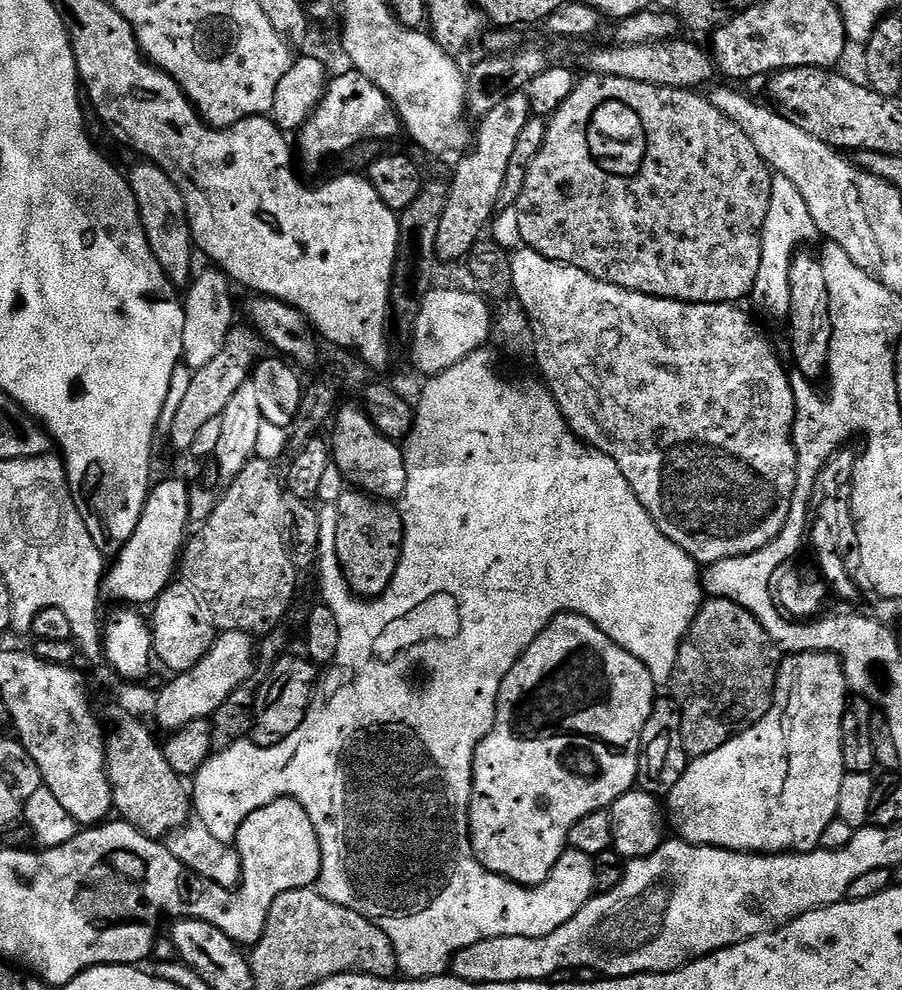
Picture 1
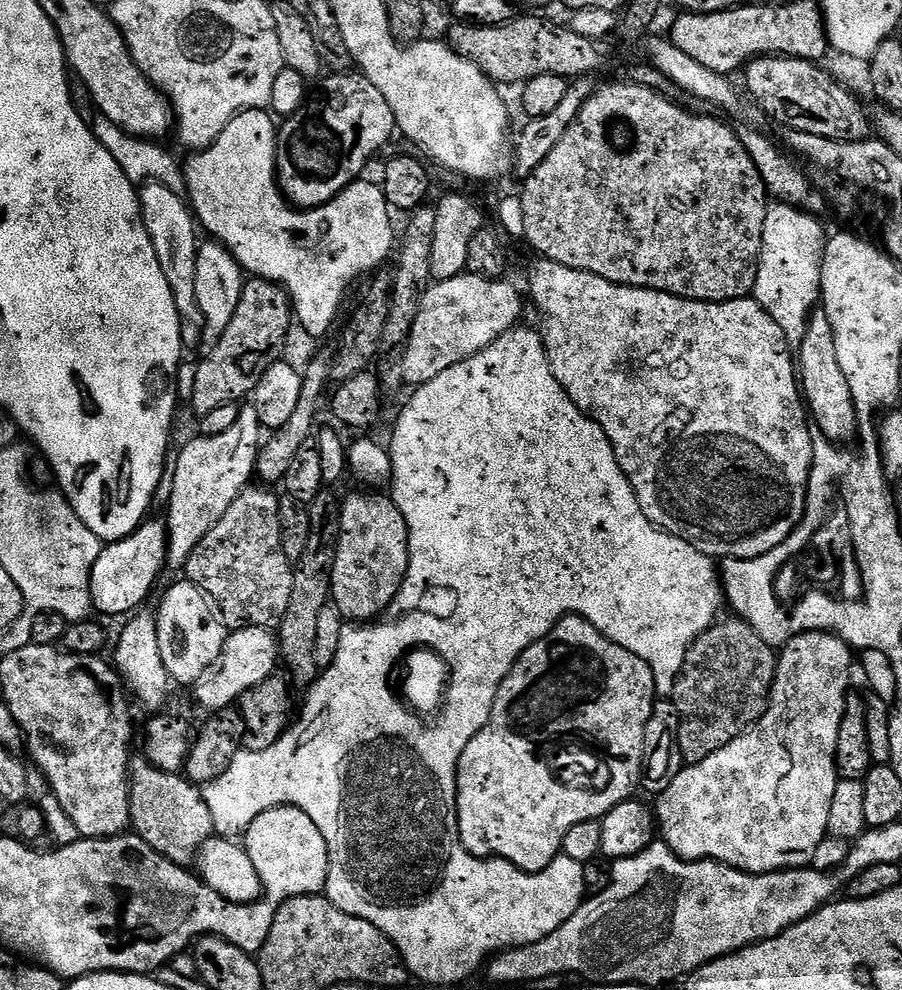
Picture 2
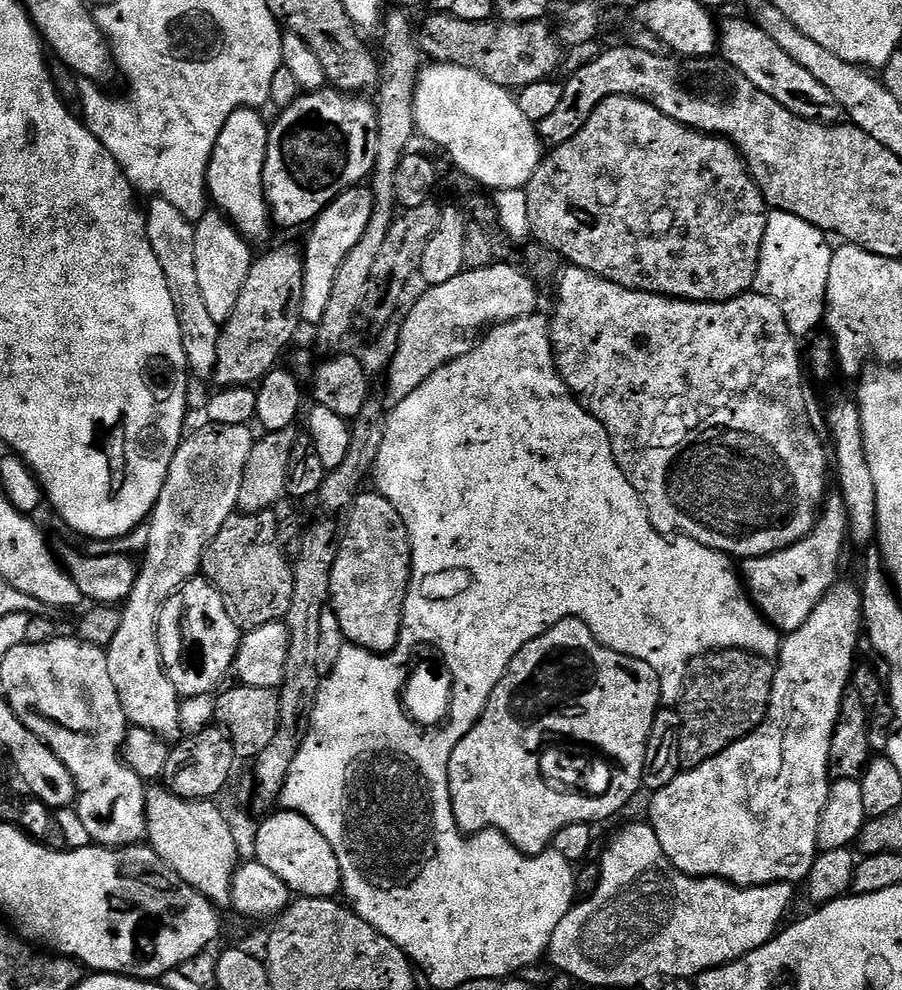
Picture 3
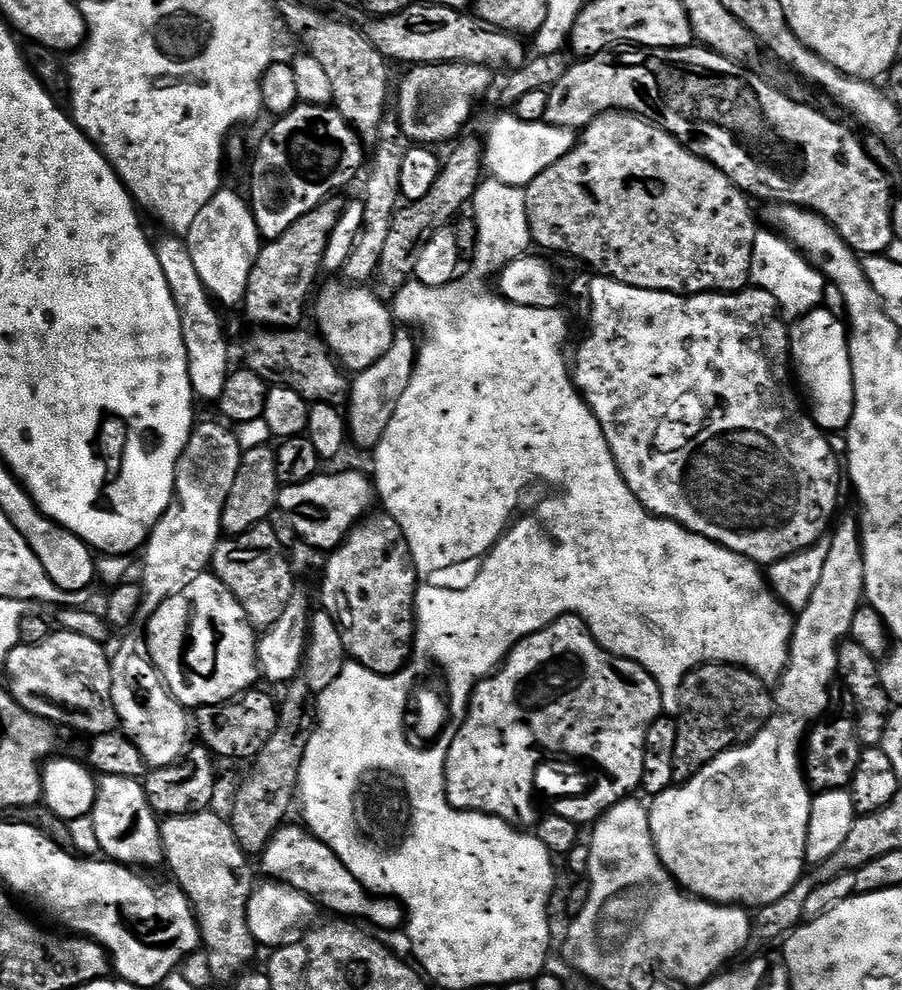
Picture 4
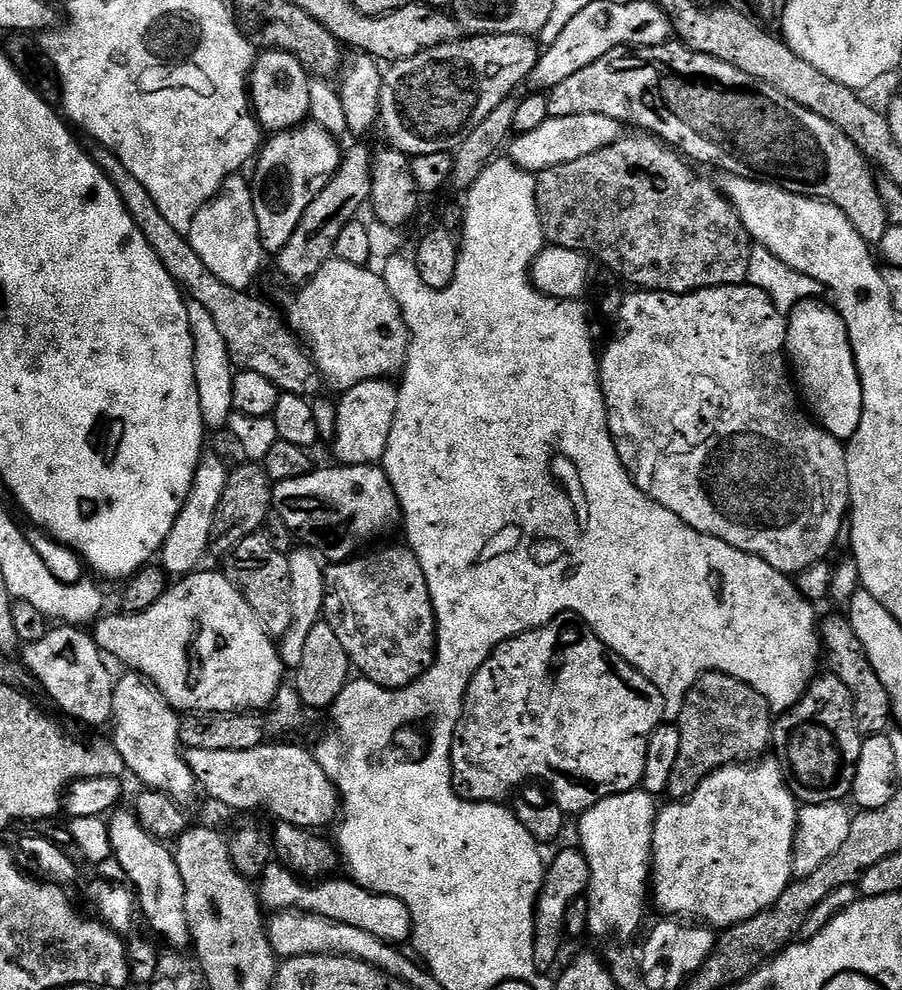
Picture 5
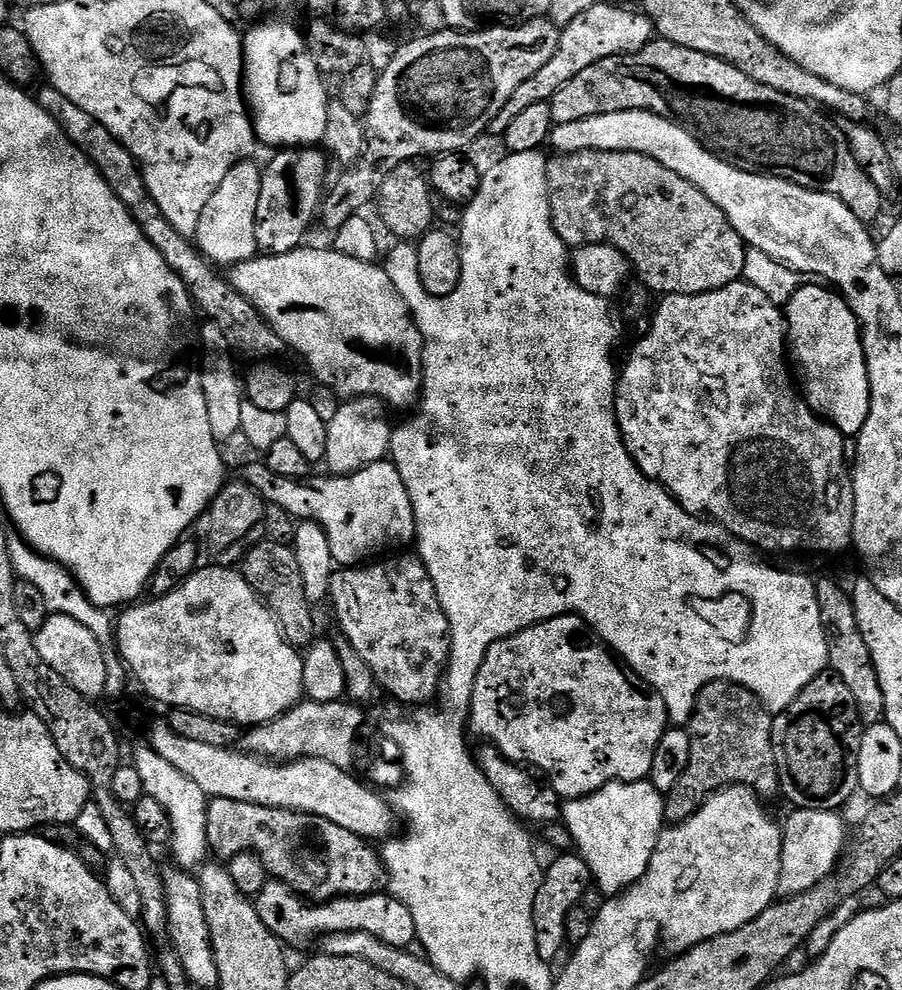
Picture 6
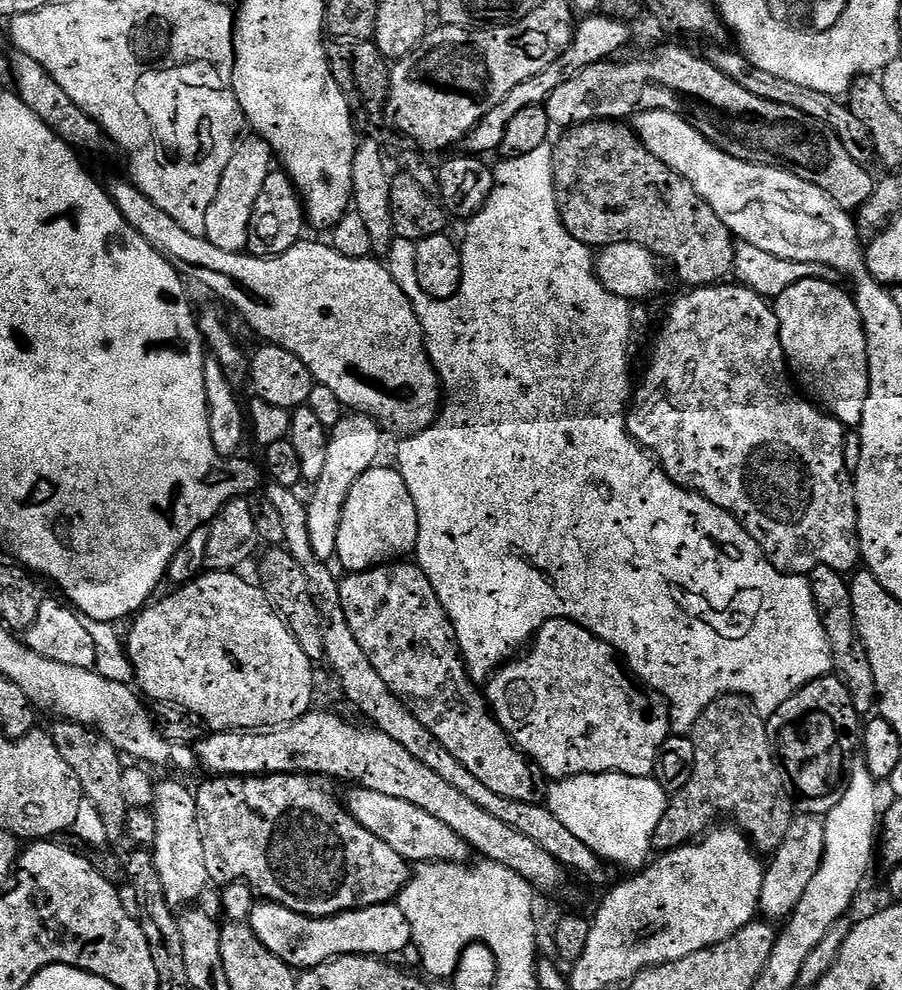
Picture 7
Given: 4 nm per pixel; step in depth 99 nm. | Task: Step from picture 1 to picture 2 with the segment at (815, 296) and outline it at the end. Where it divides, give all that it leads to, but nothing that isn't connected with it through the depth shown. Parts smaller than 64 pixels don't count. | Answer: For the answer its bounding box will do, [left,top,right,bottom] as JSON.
[798,310,861,445]

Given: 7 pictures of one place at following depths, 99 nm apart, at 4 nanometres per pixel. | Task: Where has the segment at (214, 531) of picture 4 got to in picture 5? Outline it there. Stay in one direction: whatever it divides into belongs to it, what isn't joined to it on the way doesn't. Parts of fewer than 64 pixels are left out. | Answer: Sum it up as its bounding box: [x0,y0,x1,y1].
[162,454,229,578]

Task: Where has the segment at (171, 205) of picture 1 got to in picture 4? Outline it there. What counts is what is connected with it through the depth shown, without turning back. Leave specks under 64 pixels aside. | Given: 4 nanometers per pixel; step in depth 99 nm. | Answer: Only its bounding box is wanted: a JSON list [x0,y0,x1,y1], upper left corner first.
[154,234,228,401]

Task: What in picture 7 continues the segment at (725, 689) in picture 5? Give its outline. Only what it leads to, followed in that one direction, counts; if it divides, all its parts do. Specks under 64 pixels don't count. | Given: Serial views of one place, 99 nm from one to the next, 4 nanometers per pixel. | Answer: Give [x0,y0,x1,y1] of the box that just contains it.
[652,696,794,853]

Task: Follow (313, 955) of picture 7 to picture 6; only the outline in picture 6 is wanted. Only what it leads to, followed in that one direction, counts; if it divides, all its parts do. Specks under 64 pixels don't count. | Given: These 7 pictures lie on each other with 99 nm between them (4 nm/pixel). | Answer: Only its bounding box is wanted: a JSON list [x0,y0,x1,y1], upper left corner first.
[258,879,416,948]

